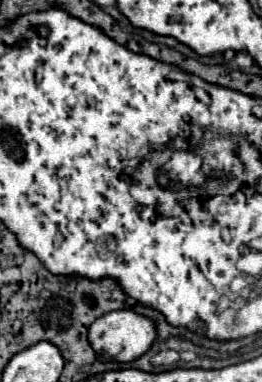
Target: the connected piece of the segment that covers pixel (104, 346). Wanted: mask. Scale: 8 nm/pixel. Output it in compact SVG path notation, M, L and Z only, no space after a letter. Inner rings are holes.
M115 310L115 312L109 312L101 318L97 318L91 326L89 326L89 344L91 348L95 350L97 358L99 360L115 360L115 362L133 362L137 360L139 356L143 356L153 340L157 338L157 330L155 330L155 324L145 318L145 316L139 316L131 310Z

